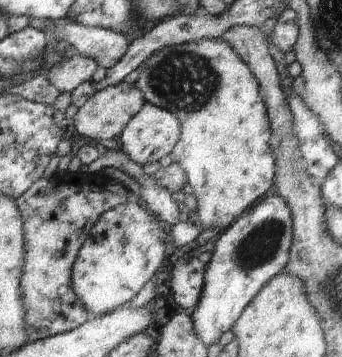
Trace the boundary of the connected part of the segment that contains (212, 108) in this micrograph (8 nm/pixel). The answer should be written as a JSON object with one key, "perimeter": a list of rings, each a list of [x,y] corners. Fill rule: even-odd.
{"perimeter":[[[221,37],[204,38],[190,43],[182,45],[171,45],[162,48],[160,51],[153,53],[139,68],[140,74],[135,82],[135,86],[144,94],[144,100],[147,103],[151,103],[167,110],[170,110],[176,118],[181,121],[182,135],[181,140],[176,144],[176,149],[172,152],[171,157],[173,162],[178,162],[184,169],[188,178],[188,182],[193,190],[193,195],[197,202],[197,218],[195,221],[189,220],[185,223],[167,225],[166,233],[169,234],[171,240],[171,246],[175,253],[189,250],[195,244],[195,240],[199,238],[199,234],[205,229],[213,229],[217,232],[223,232],[227,230],[245,211],[249,210],[253,205],[256,205],[275,184],[277,161],[278,156],[276,154],[273,126],[271,118],[268,115],[268,106],[263,96],[263,90],[260,82],[256,79],[256,76],[252,73],[249,65],[237,54],[237,51],[229,44],[228,41]]]}

